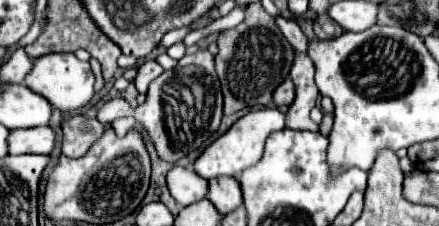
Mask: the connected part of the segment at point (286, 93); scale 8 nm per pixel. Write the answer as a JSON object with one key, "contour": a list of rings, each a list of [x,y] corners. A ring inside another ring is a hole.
{"contour":[[[284,79],[282,85],[278,85],[276,93],[274,93],[274,103],[280,107],[280,105],[292,105],[292,101],[296,99],[296,89],[292,85],[290,79]]]}

